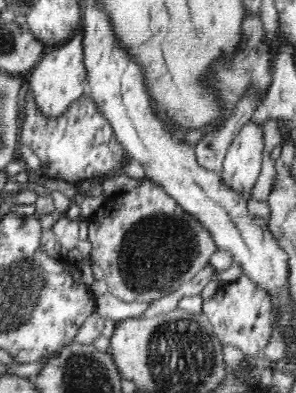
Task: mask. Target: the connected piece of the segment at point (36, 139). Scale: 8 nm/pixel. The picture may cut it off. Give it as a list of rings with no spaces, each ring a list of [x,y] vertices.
[[[26,88],[21,117],[19,144],[30,147],[40,157],[41,164],[49,164],[45,174],[48,178],[64,179],[78,185],[86,178],[108,177],[114,170],[120,171],[129,160],[118,138],[114,137],[110,122],[98,110],[94,99],[86,94],[72,102],[61,116],[50,118],[38,110],[33,92]]]

